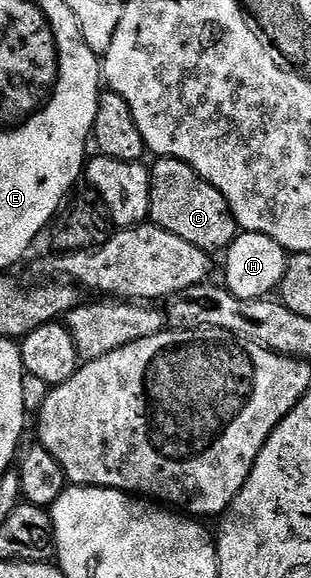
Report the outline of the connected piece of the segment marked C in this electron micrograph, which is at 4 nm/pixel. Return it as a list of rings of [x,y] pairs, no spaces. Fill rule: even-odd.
[[[169,156],[157,159],[150,171],[151,223],[157,224],[170,234],[178,234],[186,242],[191,242],[209,254],[223,253],[238,235],[238,225],[226,198],[206,178],[202,178],[186,162]]]

